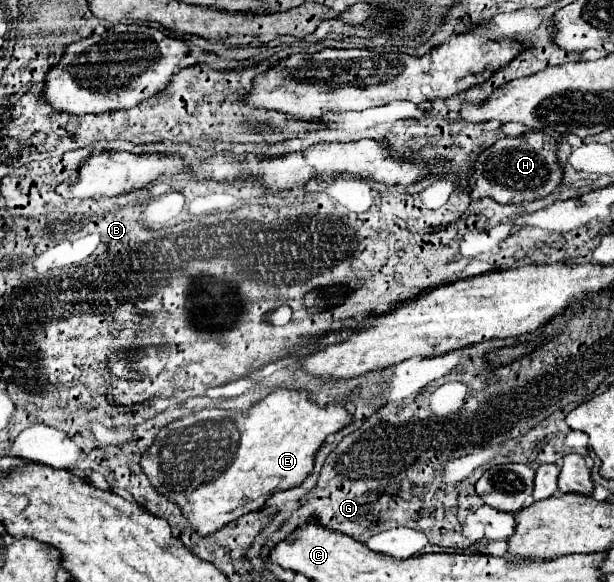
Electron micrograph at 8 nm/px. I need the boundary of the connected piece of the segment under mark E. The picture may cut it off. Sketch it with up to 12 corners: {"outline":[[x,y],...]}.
{"outline":[[274,390],[164,426],[140,466],[208,536],[302,484],[340,404]]}

